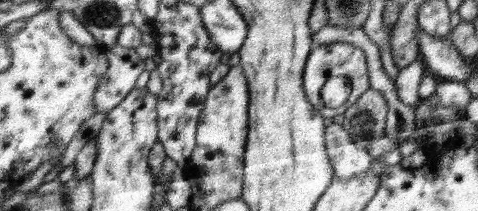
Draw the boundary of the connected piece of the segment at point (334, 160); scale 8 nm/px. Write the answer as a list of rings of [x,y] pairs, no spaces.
[[[334,122],[326,127],[324,143],[336,178],[350,179],[371,167],[373,157],[368,154],[368,150],[352,139],[340,124]]]

